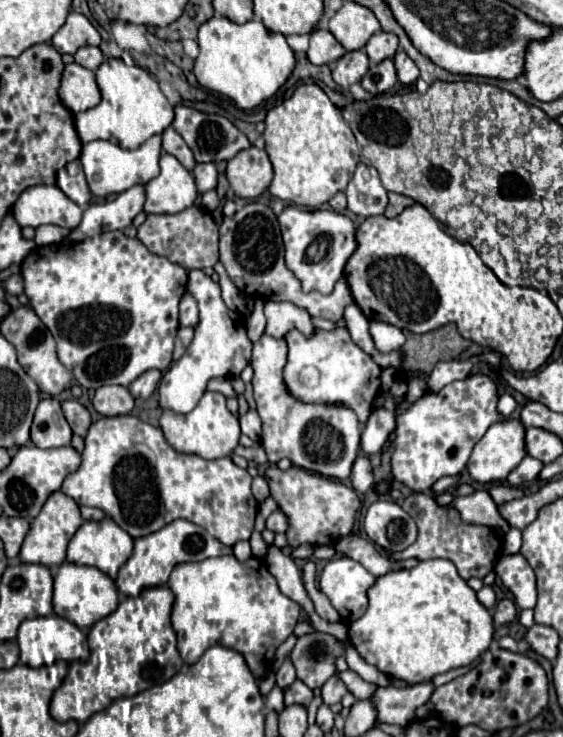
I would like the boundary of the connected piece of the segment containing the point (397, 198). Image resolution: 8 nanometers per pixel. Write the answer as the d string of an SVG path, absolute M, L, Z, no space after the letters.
M390 192L388 196L390 196L390 202L388 202L388 208L386 208L386 212L384 212L386 218L396 218L404 208L408 208L408 206L414 204L412 198L402 196L402 194L396 194L396 192Z

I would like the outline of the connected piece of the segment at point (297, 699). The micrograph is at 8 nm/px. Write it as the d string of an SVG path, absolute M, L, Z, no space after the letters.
M296 680L286 692L284 692L284 702L286 706L292 706L292 704L302 704L302 706L308 706L312 700L312 690L308 690L308 686L304 686L304 682Z

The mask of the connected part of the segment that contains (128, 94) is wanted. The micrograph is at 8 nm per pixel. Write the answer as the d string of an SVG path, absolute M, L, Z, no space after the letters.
M108 58L96 72L102 102L96 108L76 114L76 130L82 144L110 140L120 148L138 148L154 134L162 134L174 120L174 106L162 94L158 82L140 66L126 66L118 58Z

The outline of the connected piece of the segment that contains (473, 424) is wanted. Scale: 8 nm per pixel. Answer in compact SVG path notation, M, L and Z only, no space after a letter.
M482 374L470 376L466 380L456 380L448 386L444 386L440 390L440 394L426 392L414 404L408 404L404 400L400 404L400 408L396 410L396 446L390 456L390 472L392 472L394 480L402 482L404 486L408 486L414 492L428 492L432 488L432 484L436 480L440 480L442 476L460 474L466 468L466 462L468 462L468 456L470 456L474 444L484 436L488 426L498 420L504 420L496 412L496 402L498 402L496 382L490 376L482 376Z

